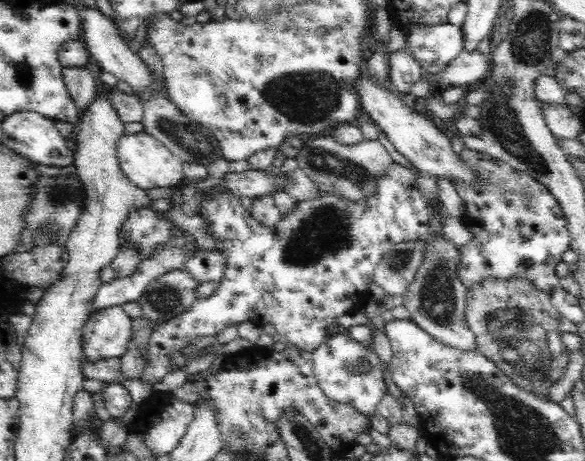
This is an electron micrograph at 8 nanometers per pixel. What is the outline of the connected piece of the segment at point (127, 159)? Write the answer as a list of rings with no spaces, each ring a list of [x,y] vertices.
[[[125,133],[117,143],[117,158],[122,173],[140,189],[181,188],[186,183],[183,161],[180,161],[164,144],[147,133]]]

